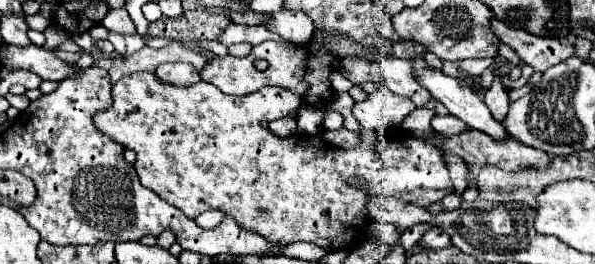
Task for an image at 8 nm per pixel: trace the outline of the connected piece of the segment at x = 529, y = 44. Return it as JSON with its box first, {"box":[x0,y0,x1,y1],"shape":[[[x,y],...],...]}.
{"box":[490,16,572,72],"shape":[[[494,16],[490,18],[490,26],[492,26],[494,34],[498,34],[498,38],[504,44],[508,44],[534,70],[544,72],[550,66],[572,56],[572,46],[568,42],[558,42],[556,38],[540,38],[540,36],[528,34],[524,30],[510,28]]]}

